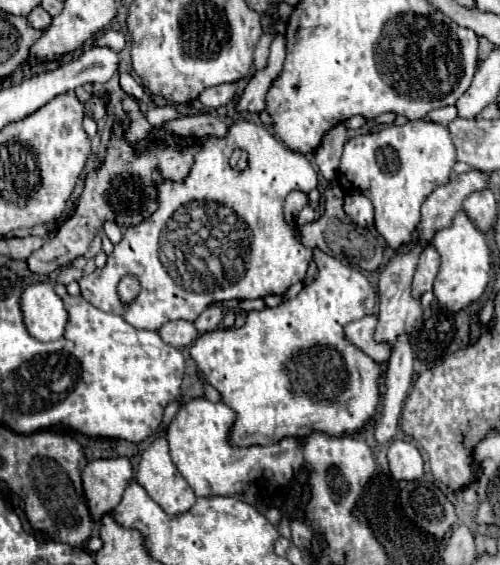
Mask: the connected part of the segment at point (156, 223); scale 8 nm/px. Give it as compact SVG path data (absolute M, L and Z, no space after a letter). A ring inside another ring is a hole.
M236 120L224 138L208 136L198 142L204 148L198 152L188 178L182 182L162 182L158 186L158 210L146 222L124 232L102 270L84 274L80 280L82 296L88 302L104 312L122 314L134 328L160 330L160 326L170 320L194 322L214 302L264 298L268 294L280 296L292 284L304 280L312 260L312 250L298 240L296 230L282 214L282 202L292 190L310 192L316 188L318 180L310 162L300 152L280 144L268 128L250 120ZM236 148L248 154L246 170L234 170L228 162ZM126 274L134 274L142 286L130 306L124 306L116 294L116 284Z

